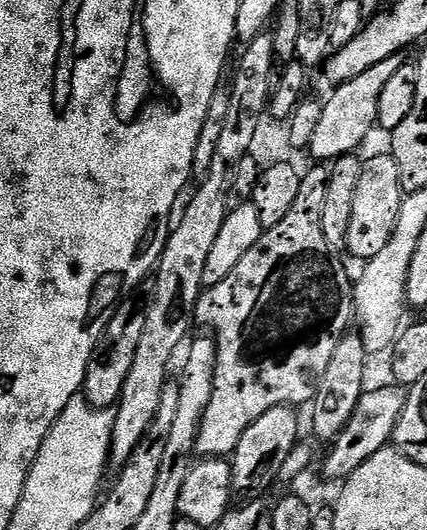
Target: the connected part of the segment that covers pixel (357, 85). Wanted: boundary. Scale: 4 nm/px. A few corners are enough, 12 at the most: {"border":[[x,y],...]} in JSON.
{"border":[[387,58],[324,102],[307,153],[356,154],[378,126],[378,96],[402,65]]}

